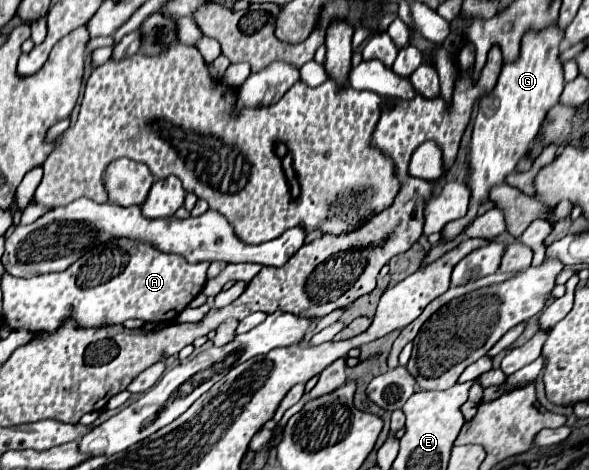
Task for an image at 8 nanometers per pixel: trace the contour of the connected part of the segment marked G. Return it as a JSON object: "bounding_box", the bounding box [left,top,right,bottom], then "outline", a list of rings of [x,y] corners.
{"bounding_box":[442,23,564,241],"outline":[[[558,23],[548,25],[542,31],[526,31],[520,45],[520,55],[512,63],[502,65],[496,87],[480,97],[478,115],[474,121],[472,143],[468,153],[468,187],[472,191],[470,209],[464,219],[452,221],[442,231],[442,241],[452,241],[474,217],[476,209],[488,201],[490,187],[504,183],[506,175],[516,169],[520,157],[526,155],[530,141],[534,141],[540,123],[550,107],[554,107],[564,89],[564,71],[560,63],[560,41],[564,31]]]}

